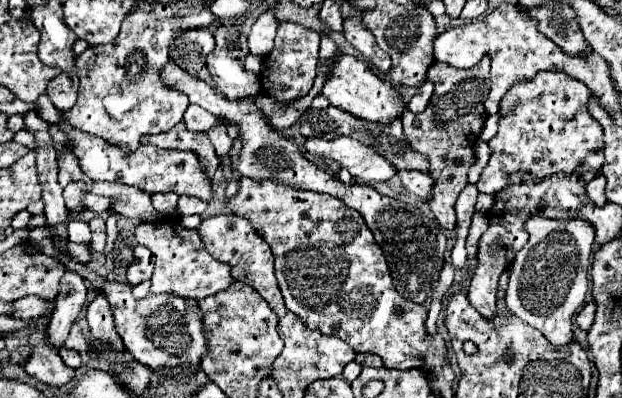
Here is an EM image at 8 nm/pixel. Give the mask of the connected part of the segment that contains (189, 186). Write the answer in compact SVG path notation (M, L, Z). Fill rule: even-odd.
M43 94L39 100L41 110L37 110L37 114L47 120L49 124L57 124L67 136L69 142L73 142L73 154L79 158L79 166L81 170L91 178L91 180L105 180L105 182L121 182L125 186L135 186L139 190L145 190L147 194L155 194L155 192L175 192L175 194L187 194L187 196L197 196L205 202L211 200L213 196L213 188L211 182L207 180L205 172L201 170L199 158L193 152L181 152L181 150L161 150L157 146L139 146L139 150L135 150L135 154L123 154L123 150L119 150L117 146L111 146L107 142L103 142L103 138L91 136L91 134L83 134L81 130L75 130L73 126L69 126L61 112L51 104L49 96Z

